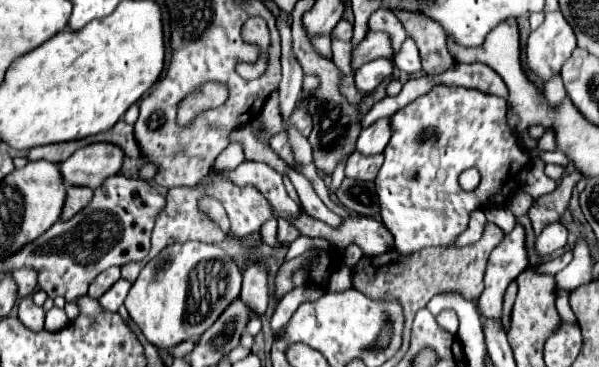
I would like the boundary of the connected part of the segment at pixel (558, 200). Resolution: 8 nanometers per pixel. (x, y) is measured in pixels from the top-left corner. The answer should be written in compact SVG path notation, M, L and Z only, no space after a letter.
M575 170L575 172L567 174L553 192L543 194L541 198L537 198L533 202L533 206L529 208L529 218L533 220L533 232L535 232L535 236L539 236L541 230L547 224L559 222L559 218L563 216L563 212L565 212L565 208L569 204L571 190L573 190L573 186L579 180L581 180L581 174Z

